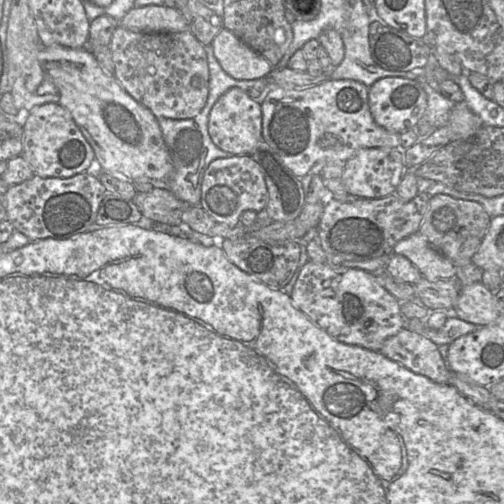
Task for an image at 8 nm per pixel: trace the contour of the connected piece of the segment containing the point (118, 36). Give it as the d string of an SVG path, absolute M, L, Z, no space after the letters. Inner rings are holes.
M118 25L109 45L114 77L157 118L189 119L204 108L209 93L209 66L204 45L190 30L178 33L136 32Z

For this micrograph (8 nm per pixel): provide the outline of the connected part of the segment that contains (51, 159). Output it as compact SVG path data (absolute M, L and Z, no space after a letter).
M46 103L32 109L27 117L15 115L14 121L23 129L21 156L34 174L43 178L70 178L87 170L102 171L96 167L95 153L74 122L71 113L57 103Z

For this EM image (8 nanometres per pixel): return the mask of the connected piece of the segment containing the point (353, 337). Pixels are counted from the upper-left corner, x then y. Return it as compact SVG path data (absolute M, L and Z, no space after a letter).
M309 260L299 272L290 294L292 302L315 325L342 343L379 351L383 342L405 328L401 302L381 286L376 276L361 269L332 267Z

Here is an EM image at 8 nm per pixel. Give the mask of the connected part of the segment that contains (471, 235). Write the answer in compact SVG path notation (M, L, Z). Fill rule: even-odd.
M436 194L430 197L428 210L418 232L457 268L472 263L472 257L489 228L490 220L491 217L477 202L453 198L446 194Z

